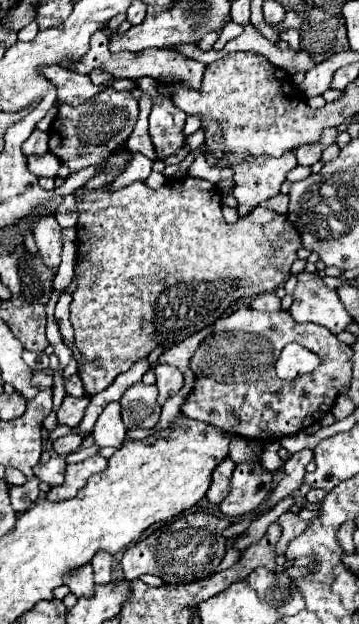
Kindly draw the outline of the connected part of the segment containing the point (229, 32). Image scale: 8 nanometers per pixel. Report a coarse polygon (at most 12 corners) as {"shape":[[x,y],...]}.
{"shape":[[229,22],[213,45],[223,49],[228,41],[239,36],[243,27]]}

